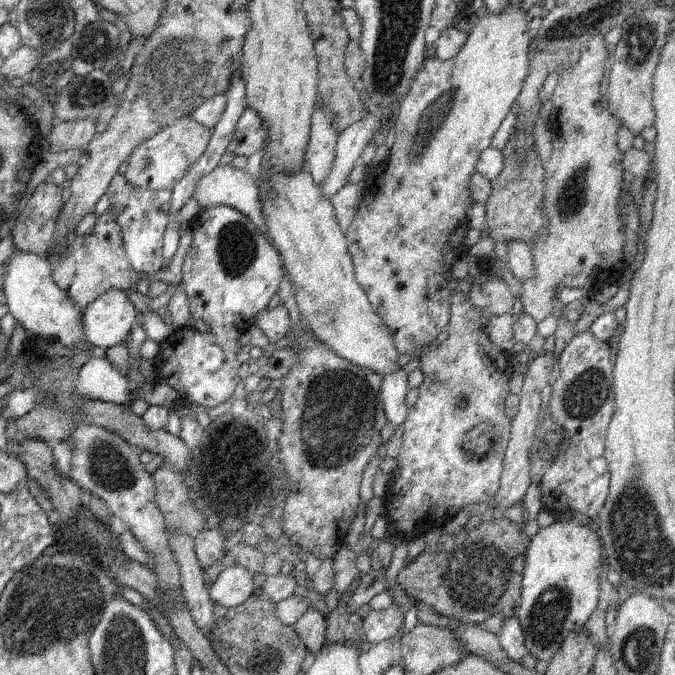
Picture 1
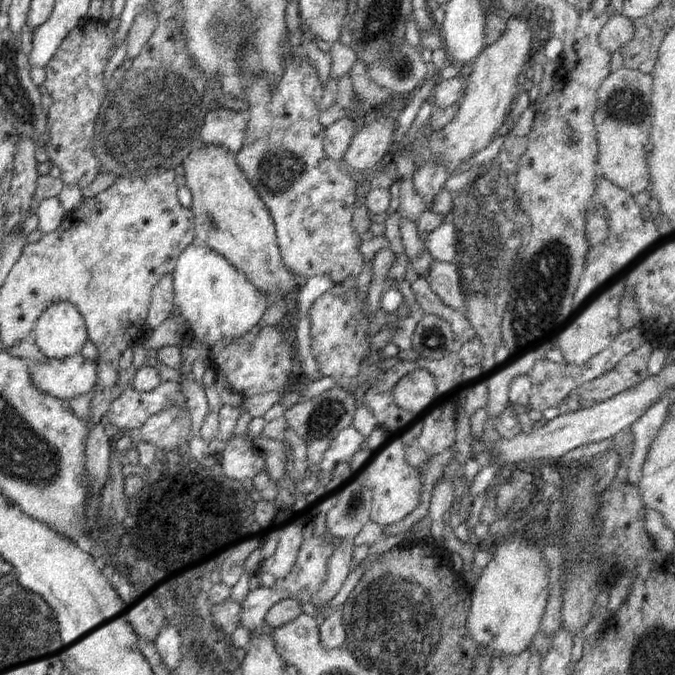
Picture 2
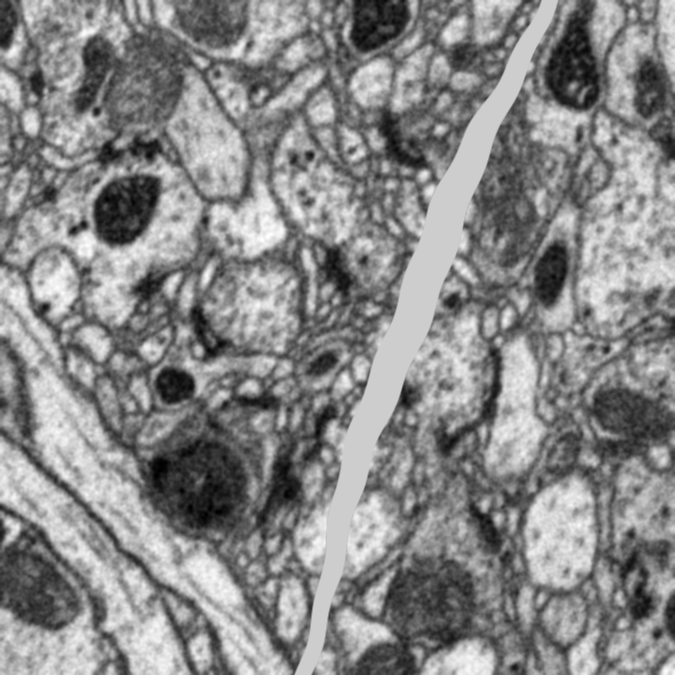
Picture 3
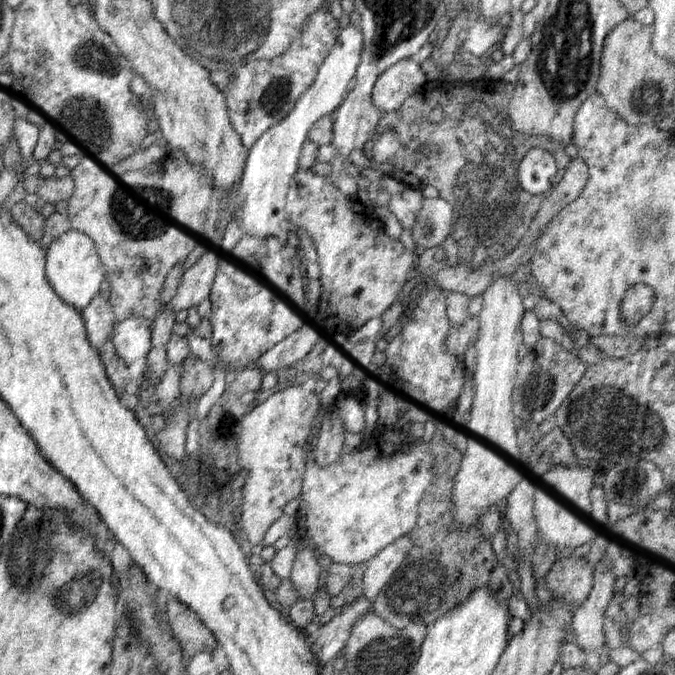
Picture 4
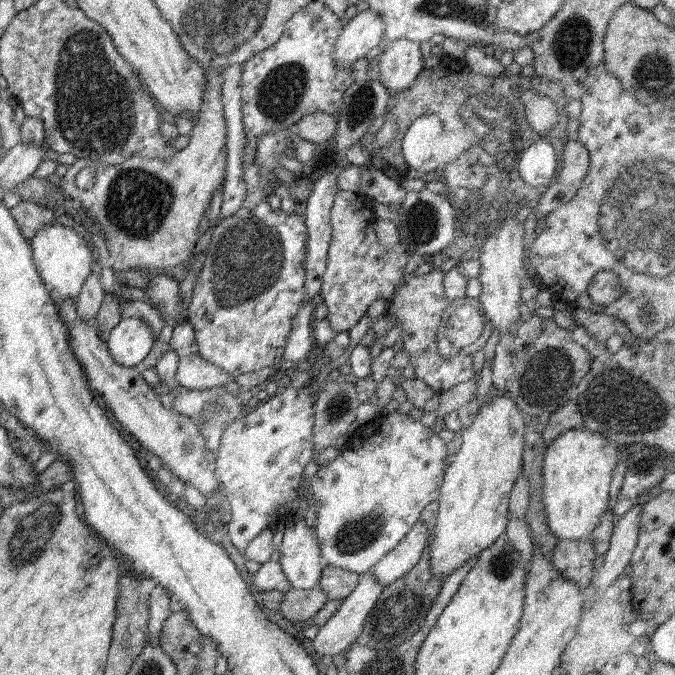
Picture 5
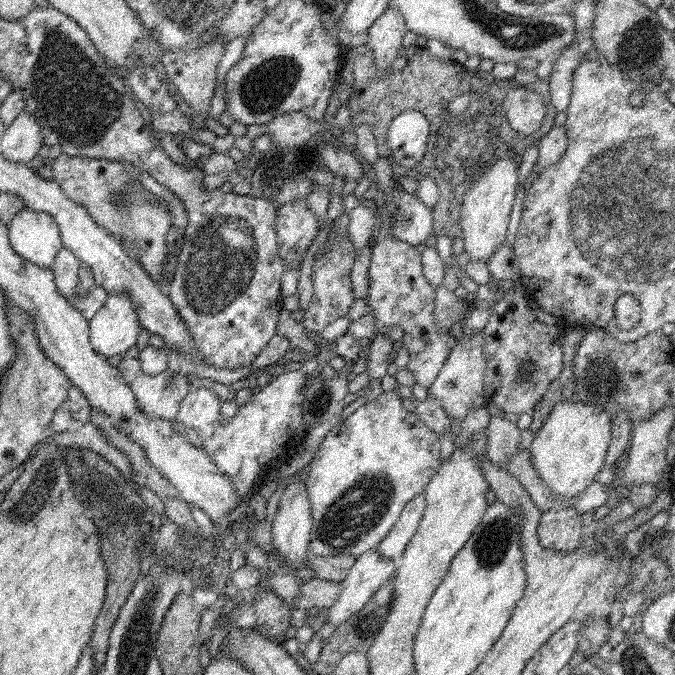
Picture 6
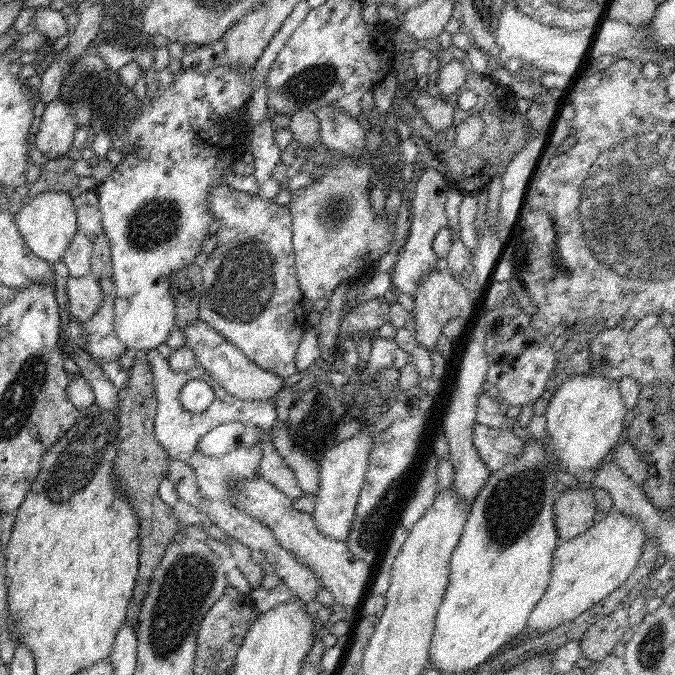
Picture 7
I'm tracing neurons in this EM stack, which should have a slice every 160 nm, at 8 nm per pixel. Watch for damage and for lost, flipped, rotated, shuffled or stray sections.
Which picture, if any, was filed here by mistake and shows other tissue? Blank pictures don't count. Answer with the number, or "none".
none

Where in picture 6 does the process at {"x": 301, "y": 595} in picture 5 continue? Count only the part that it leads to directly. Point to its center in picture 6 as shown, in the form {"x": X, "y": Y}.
{"x": 321, "y": 593}

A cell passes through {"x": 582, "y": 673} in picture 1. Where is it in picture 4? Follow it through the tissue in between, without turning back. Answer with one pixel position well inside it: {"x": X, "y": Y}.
{"x": 570, "y": 577}

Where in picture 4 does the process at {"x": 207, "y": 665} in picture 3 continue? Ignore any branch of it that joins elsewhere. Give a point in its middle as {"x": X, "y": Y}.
{"x": 202, "y": 674}

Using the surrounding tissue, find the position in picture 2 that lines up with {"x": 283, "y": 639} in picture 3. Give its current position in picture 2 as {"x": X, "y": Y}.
{"x": 251, "y": 663}

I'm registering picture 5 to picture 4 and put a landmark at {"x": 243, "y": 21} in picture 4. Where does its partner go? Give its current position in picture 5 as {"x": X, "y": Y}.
{"x": 246, "y": 17}

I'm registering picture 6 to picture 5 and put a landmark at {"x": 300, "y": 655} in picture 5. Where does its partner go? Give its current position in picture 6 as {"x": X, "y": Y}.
{"x": 282, "y": 651}

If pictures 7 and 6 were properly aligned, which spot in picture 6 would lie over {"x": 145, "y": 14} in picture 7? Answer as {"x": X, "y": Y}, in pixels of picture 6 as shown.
{"x": 121, "y": 8}

